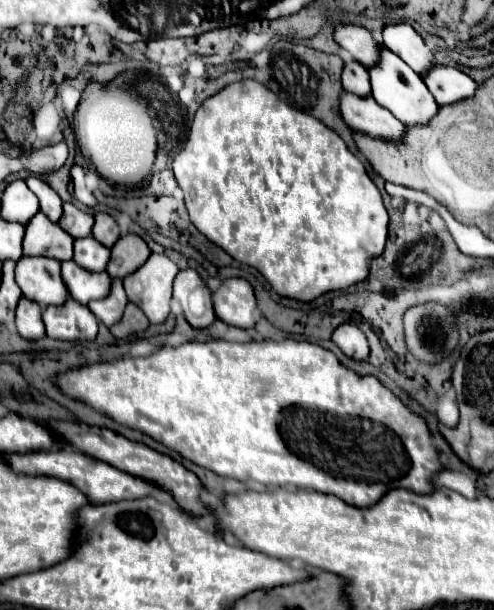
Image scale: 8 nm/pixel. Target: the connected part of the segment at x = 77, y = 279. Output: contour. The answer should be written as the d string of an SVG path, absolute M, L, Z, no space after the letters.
M75 261L61 263L61 279L73 299L79 303L89 303L93 299L103 299L109 293L111 277L103 273L91 273L79 267Z

